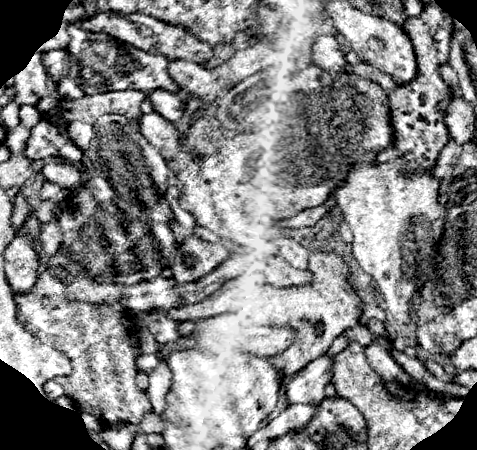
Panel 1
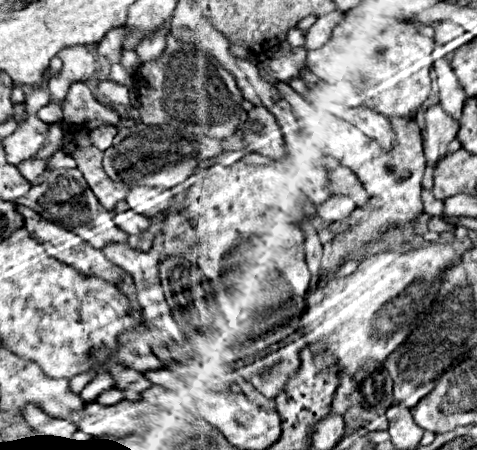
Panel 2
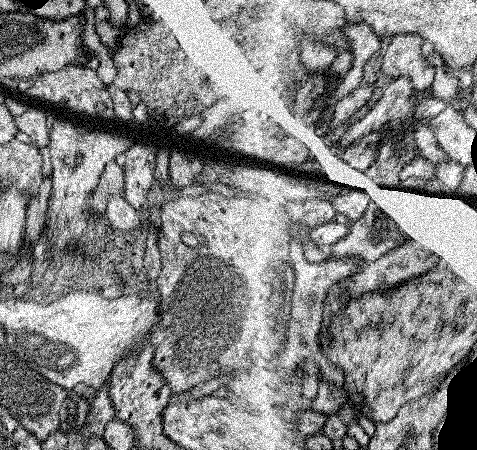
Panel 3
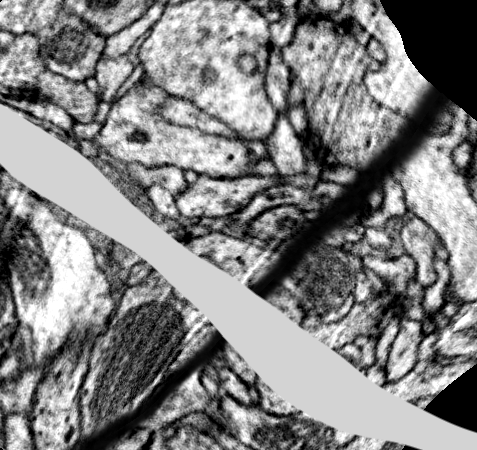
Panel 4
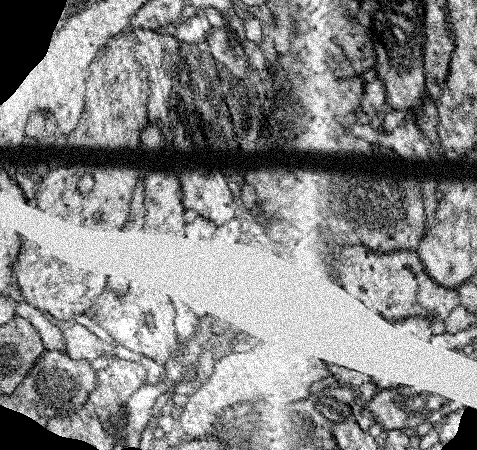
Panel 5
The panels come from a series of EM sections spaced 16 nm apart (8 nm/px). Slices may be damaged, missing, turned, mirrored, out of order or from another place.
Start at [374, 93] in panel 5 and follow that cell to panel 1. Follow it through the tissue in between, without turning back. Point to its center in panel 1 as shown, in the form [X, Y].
[169, 105]

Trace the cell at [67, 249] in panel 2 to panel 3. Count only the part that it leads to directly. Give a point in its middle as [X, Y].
[418, 255]

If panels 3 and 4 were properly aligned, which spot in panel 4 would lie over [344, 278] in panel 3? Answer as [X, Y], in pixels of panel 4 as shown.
[214, 421]

